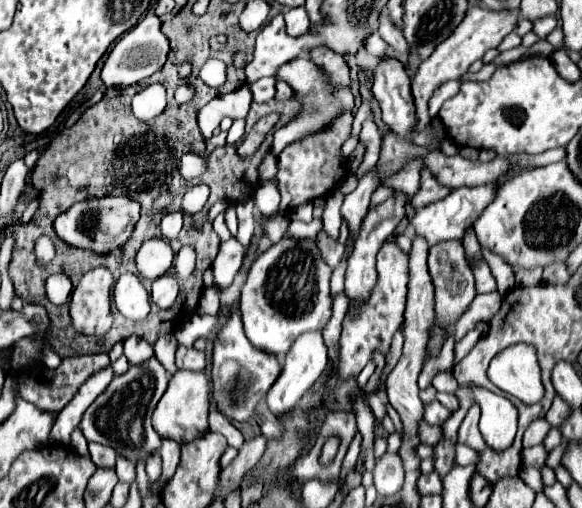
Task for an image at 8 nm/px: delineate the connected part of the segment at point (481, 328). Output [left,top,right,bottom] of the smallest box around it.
[453,322,487,366]

